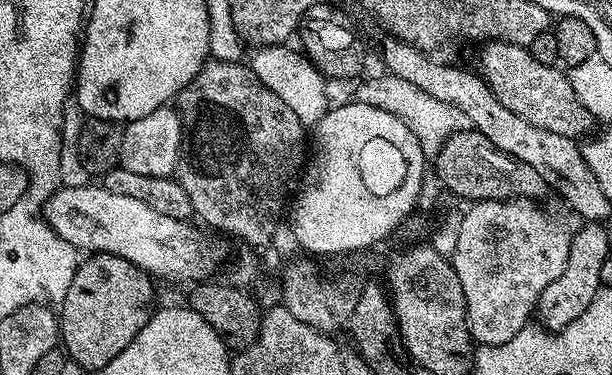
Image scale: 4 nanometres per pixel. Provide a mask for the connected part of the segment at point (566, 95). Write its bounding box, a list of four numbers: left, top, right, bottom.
[479,41,594,140]

